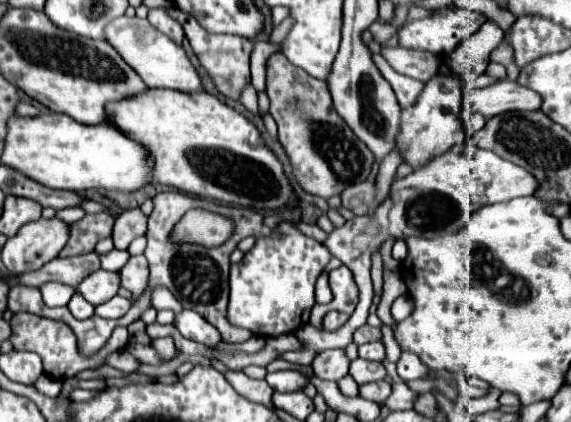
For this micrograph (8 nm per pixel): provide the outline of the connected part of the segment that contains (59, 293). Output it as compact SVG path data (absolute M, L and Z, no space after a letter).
M45 283L41 287L41 295L43 295L43 301L51 307L61 307L61 305L67 305L69 299L73 297L75 289L69 287L69 285L61 285L61 283Z

